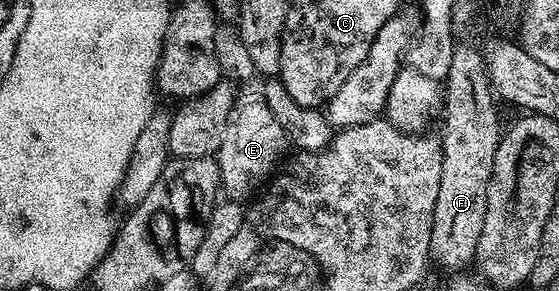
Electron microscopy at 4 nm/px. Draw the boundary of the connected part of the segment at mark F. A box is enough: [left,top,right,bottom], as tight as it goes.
[431,42,502,273]

